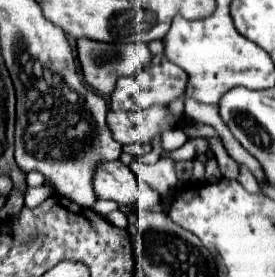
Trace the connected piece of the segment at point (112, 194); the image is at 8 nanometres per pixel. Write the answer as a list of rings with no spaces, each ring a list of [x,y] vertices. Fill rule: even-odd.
[[[102,162],[94,176],[96,196],[102,200],[114,200],[122,206],[134,206],[150,210],[160,204],[160,194],[138,182],[128,166],[122,162]]]

